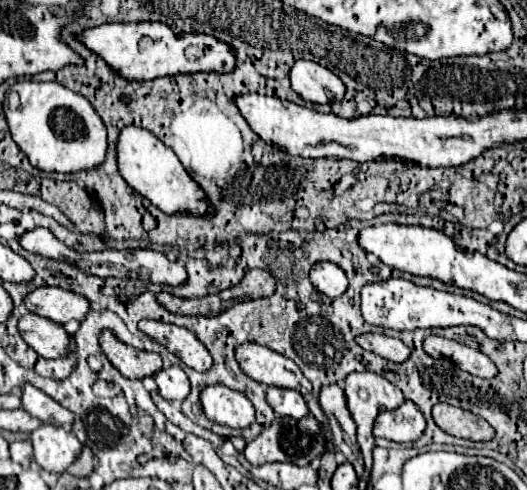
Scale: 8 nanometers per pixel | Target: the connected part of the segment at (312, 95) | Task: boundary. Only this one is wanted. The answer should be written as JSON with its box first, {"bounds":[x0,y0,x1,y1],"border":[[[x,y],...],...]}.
{"bounds":[290,61,344,103],"border":[[[296,61],[290,69],[292,89],[306,103],[334,103],[344,97],[344,83],[326,67],[314,61]]]}

